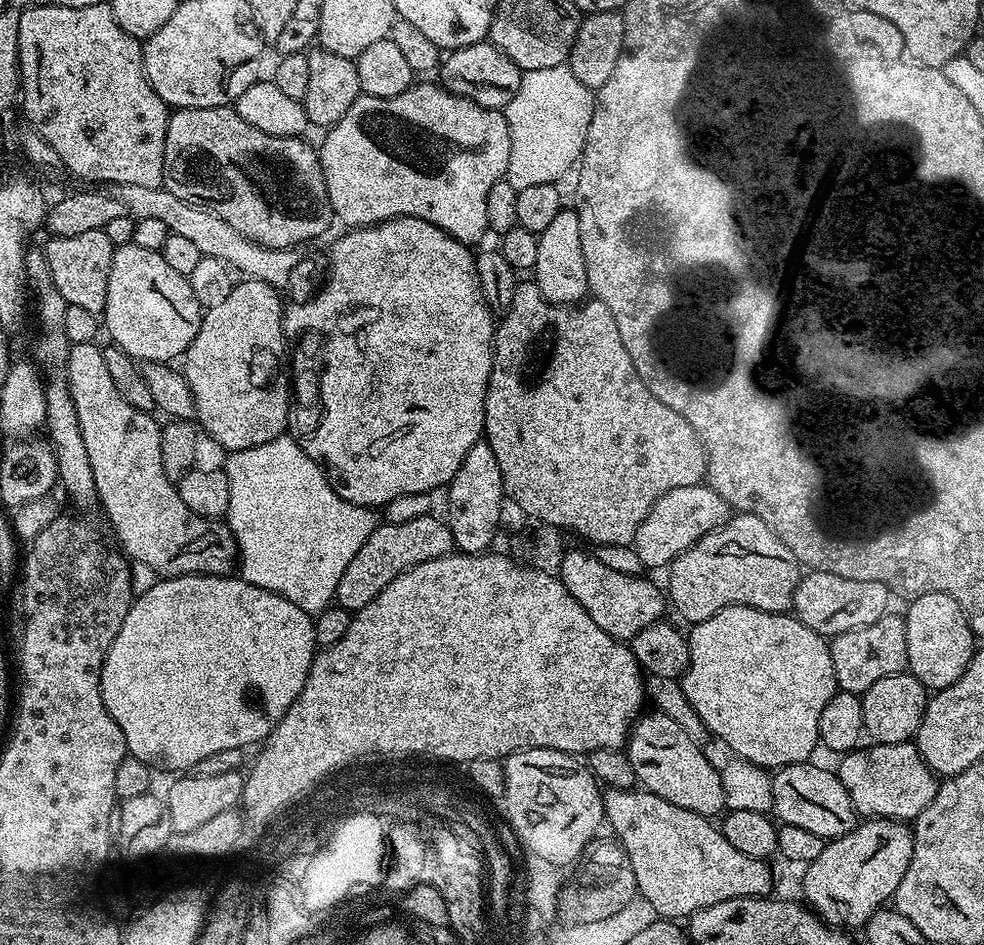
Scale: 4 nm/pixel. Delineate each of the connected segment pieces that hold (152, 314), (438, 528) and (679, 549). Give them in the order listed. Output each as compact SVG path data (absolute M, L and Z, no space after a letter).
M121 244L112 253L110 278L106 286L106 306L102 313L102 324L112 335L111 343L121 348L127 356L137 362L163 364L183 357L184 351L194 342L200 329L202 307L196 292L192 289L193 281L187 276L178 274L167 264L166 258L154 250L142 250L137 244Z
M412 516L409 520L400 520L397 524L377 523L374 534L362 542L358 554L346 566L342 574L342 582L338 582L335 603L355 614L366 607L398 574L418 566L422 562L430 562L439 556L449 555L453 551L452 531L447 523L436 516Z
M701 482L694 486L678 486L674 490L666 490L654 502L650 514L638 526L634 547L638 558L643 562L645 569L667 569L678 554L690 550L694 542L698 542L706 534L719 528L730 518L730 509L715 490L708 487L707 483Z

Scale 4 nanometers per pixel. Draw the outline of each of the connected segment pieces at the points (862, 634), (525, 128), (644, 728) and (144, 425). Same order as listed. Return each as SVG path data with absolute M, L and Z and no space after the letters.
M885 614L878 622L855 628L841 636L831 637L830 647L834 662L836 687L841 692L862 694L882 678L905 671L908 663L906 650L906 626L903 615Z
M567 63L550 66L550 70L523 73L518 94L503 109L508 123L510 156L506 178L510 186L522 189L539 184L556 184L559 176L573 171L584 150L590 118L596 109L593 89L582 86Z
M655 710L648 711L636 717L626 745L639 787L658 794L658 798L666 798L666 802L674 802L674 806L682 806L682 810L709 818L719 817L726 805L718 770L710 766L699 744L692 741L690 734L686 734L674 718L666 718L666 714Z
M99 343L90 344L73 344L68 350L68 385L70 386L70 398L74 398L74 414L78 414L78 430L82 430L82 443L86 445L86 458L90 458L90 470L94 470L94 486L96 487L96 500L98 504L104 507L104 512L108 515L108 520L112 523L112 528L116 531L116 536L120 539L119 547L122 549L125 557L129 561L145 563L154 570L157 577L167 578L170 576L226 576L229 575L237 567L238 553L236 550L236 540L232 536L227 523L223 519L207 520L198 514L194 514L194 510L190 510L190 506L186 506L186 502L182 502L182 498L176 493L176 484L164 472L164 468L160 465L160 430L161 425L156 424L155 415L152 412L143 412L134 406L130 406L130 402L126 402L126 398L122 398L122 394L118 394L118 386L114 386L114 378L110 378L110 370L106 370L106 358L104 357L104 348Z

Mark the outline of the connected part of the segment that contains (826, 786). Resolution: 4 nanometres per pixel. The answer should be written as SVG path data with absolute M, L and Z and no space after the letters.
M817 762L791 764L779 769L772 776L772 812L780 824L799 826L823 836L825 841L835 840L846 834L858 823L858 813L842 786L839 775Z

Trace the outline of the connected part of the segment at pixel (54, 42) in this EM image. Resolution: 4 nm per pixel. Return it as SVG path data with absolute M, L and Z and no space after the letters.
M98 2L94 6L34 6L25 8L19 13L20 21L15 21L14 35L18 46L17 61L20 66L20 91L22 93L22 112L28 115L27 123L36 133L46 140L58 152L63 167L80 180L97 180L97 185L111 186L131 182L137 186L159 188L164 182L164 147L166 146L166 130L170 109L168 103L150 86L148 75L144 69L144 49L137 37L126 34L112 13L112 5L108 2Z

